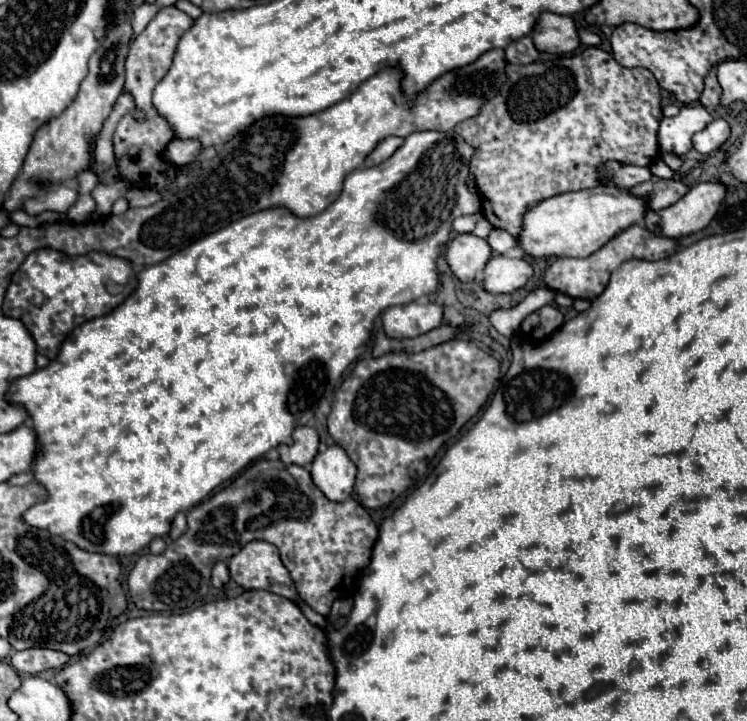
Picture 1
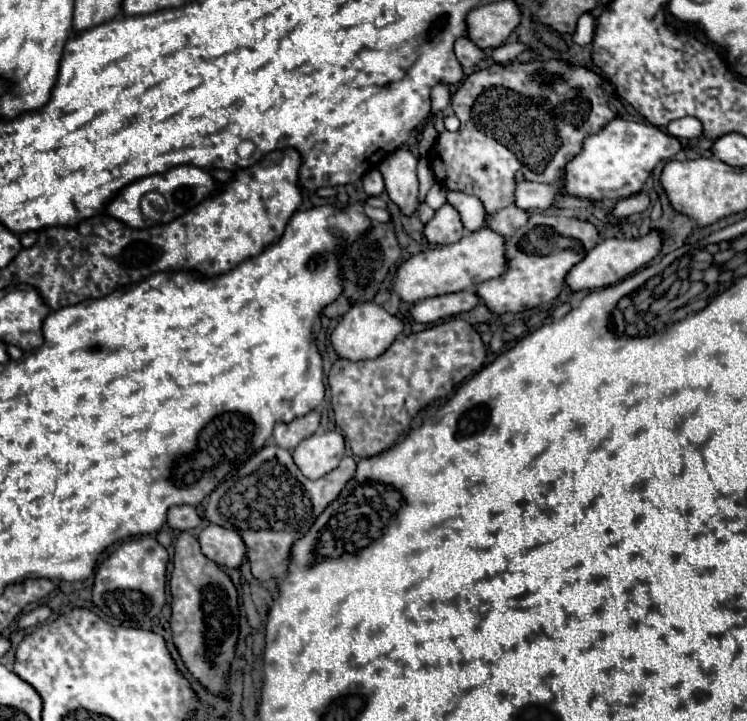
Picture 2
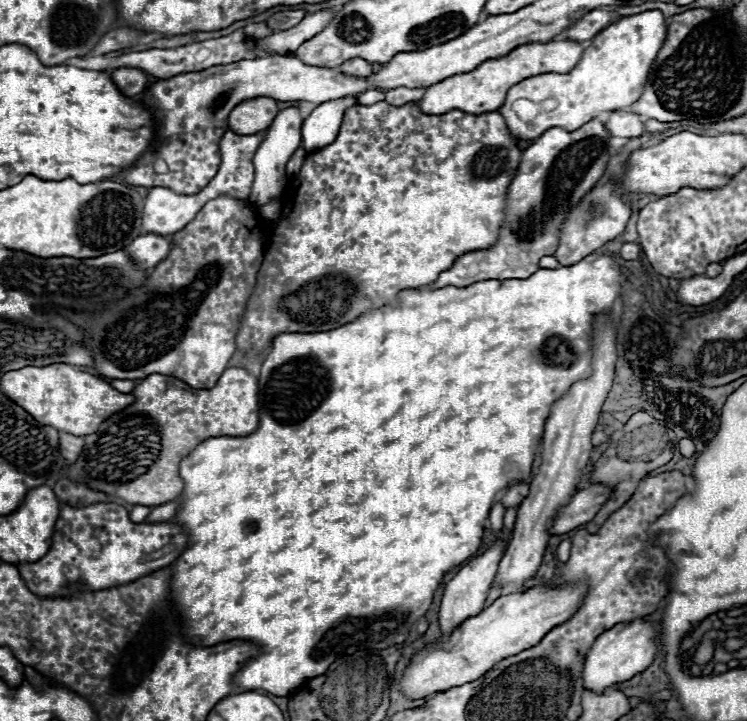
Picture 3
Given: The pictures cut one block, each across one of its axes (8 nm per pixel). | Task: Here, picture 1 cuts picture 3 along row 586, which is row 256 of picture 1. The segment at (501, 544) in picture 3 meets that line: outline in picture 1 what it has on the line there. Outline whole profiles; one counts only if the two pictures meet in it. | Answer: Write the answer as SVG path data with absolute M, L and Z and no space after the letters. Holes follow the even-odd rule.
M458 234L446 246L446 262L452 274L462 282L480 278L486 262L490 260L490 246L484 238L474 234Z

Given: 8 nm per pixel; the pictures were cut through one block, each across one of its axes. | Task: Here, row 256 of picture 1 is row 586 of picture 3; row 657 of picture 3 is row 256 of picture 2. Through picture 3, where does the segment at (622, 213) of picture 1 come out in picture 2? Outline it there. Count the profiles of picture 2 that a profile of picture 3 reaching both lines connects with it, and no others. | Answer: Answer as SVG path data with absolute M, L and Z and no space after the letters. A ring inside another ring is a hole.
M484 226L476 232L466 234L454 244L426 250L406 260L396 272L394 292L406 302L418 302L430 296L476 290L480 282L500 278L500 274L504 274L504 266L508 266L508 254L504 254L504 234Z

